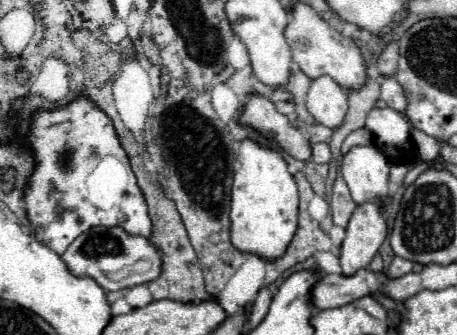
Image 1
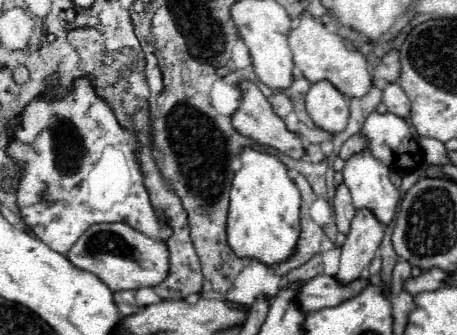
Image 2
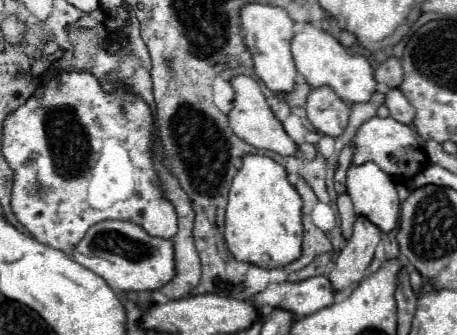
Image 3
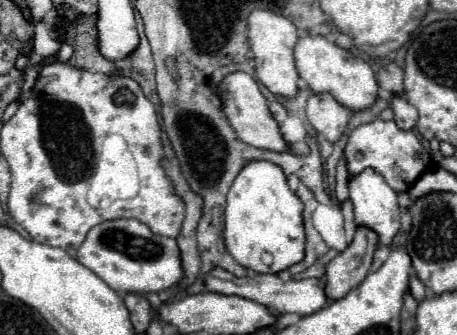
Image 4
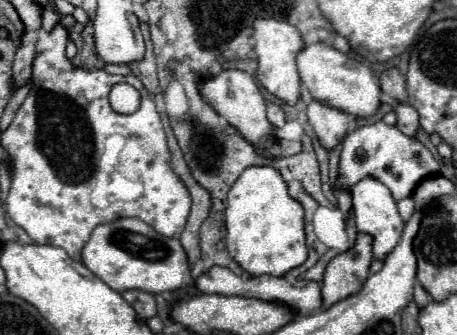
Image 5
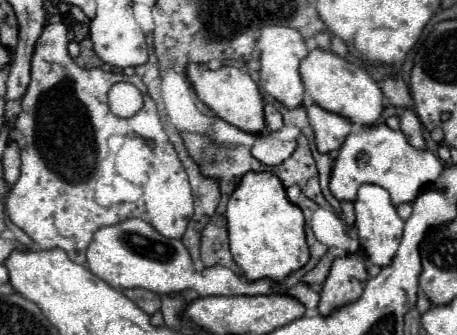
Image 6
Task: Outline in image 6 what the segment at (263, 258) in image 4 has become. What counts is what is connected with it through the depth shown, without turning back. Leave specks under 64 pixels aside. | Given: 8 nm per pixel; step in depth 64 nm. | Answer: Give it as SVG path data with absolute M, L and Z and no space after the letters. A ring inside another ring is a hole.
M248 172L230 196L225 216L230 252L250 282L270 278L282 284L310 260L304 236L304 214L286 198L286 190L274 174Z

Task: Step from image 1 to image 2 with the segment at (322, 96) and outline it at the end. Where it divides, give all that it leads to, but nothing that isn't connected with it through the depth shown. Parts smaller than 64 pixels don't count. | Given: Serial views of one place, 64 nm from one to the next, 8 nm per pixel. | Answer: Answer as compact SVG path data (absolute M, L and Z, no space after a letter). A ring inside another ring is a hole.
M322 80L310 86L306 94L306 112L318 128L338 134L348 124L348 98L330 82Z

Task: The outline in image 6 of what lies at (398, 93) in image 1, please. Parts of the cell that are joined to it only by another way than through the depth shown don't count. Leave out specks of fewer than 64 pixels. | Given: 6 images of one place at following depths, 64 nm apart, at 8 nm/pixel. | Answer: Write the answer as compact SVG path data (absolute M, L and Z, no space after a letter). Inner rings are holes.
M404 110L404 114L400 116L400 130L404 132L404 136L408 138L408 142L414 148L426 150L426 142L424 142L424 136L422 136L422 124L412 110Z

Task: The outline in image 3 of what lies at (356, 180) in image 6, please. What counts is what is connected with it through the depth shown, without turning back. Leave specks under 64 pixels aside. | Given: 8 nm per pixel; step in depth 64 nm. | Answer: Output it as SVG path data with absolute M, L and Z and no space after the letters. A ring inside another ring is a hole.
M378 116L370 118L358 128L352 144L356 144L356 156L352 156L352 164L360 166L366 162L374 162L398 184L406 184L428 164L428 156L420 146L416 134L412 132L412 128L396 122L394 118L378 118Z

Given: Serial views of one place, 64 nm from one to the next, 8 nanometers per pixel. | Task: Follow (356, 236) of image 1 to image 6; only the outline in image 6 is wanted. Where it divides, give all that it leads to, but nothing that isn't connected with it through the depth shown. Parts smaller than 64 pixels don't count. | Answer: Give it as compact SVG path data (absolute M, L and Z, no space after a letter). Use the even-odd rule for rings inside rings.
M362 248L356 254L336 258L320 292L318 312L322 316L328 316L328 312L334 312L336 308L352 304L352 300L360 298L360 292L364 290L366 282L368 272L364 266Z

